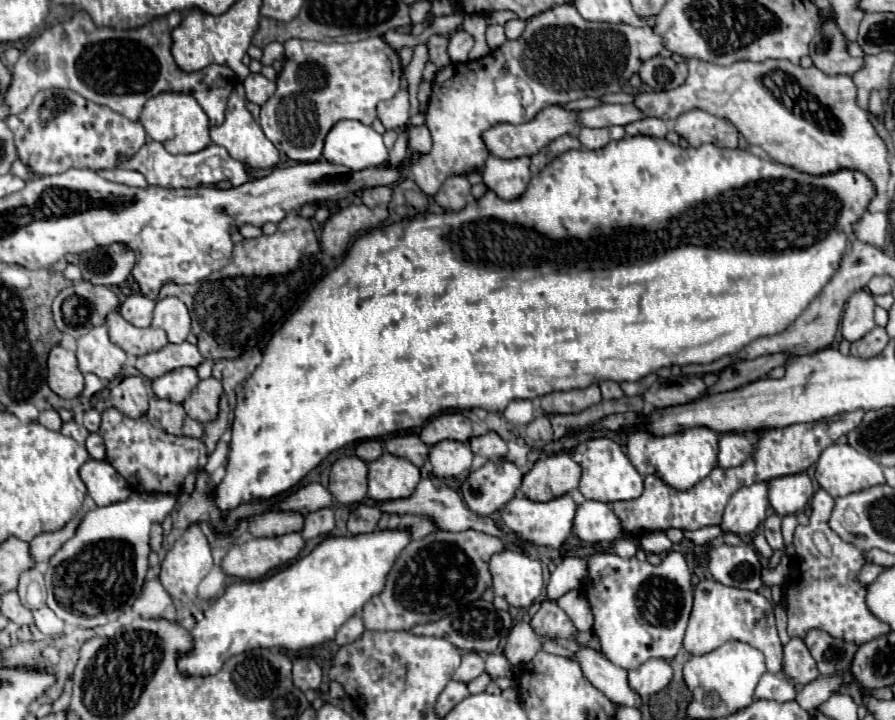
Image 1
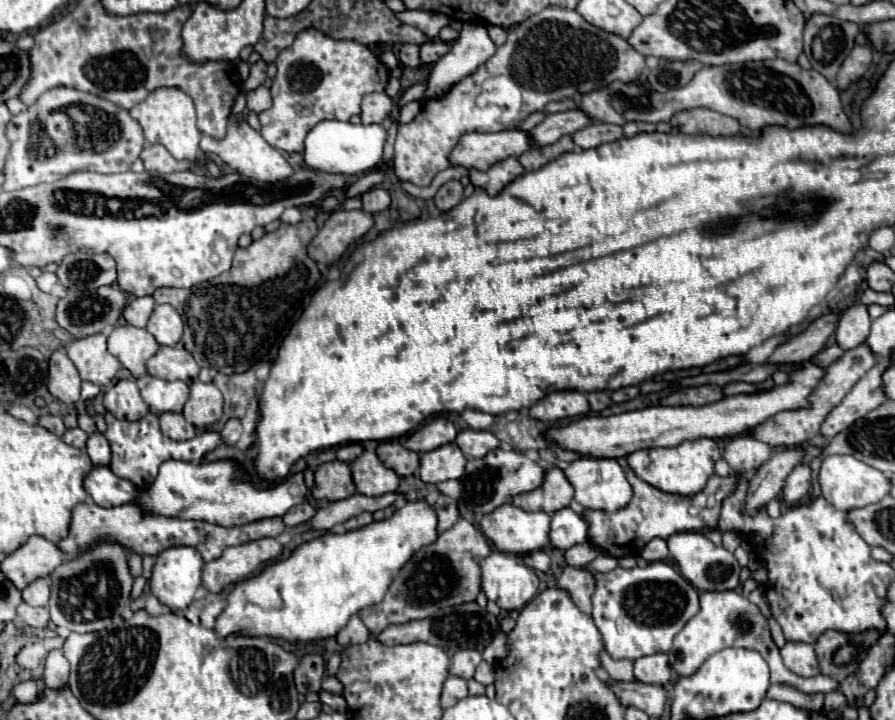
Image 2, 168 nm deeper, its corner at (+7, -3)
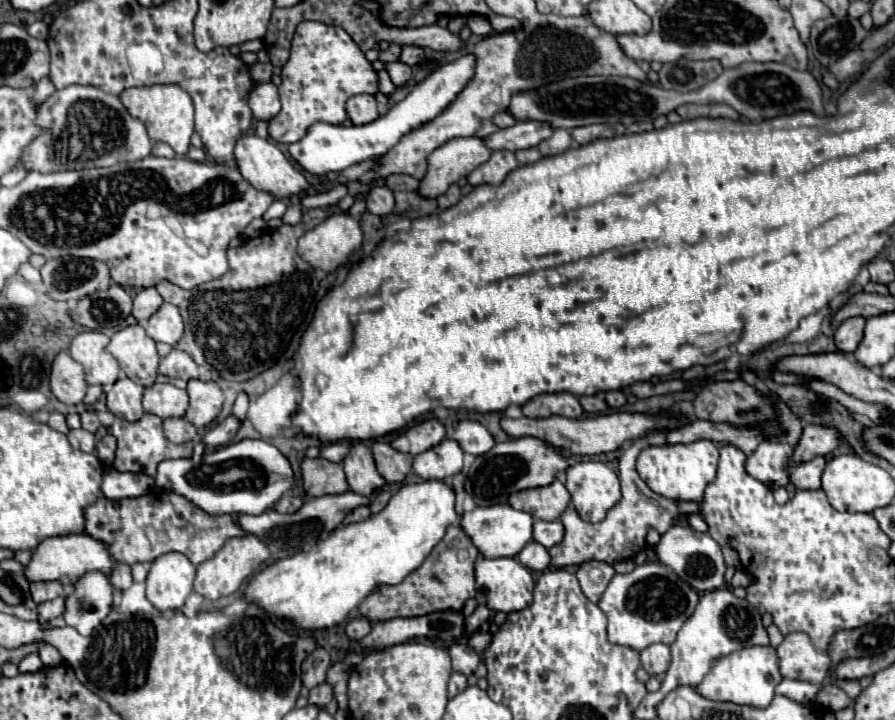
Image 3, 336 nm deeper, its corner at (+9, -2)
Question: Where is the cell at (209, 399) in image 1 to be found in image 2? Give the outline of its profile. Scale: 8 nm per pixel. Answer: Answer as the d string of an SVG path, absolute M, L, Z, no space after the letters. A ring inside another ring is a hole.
M193 380L189 400L183 408L185 420L189 420L197 428L207 428L215 424L223 414L223 394L221 390L209 382L203 384L199 380Z

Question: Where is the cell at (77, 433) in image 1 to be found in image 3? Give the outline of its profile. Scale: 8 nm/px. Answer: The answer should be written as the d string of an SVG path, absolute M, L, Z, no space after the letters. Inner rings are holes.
M71 429L67 439L79 451L85 451L85 453L93 453L95 451L95 435L85 431L85 429Z

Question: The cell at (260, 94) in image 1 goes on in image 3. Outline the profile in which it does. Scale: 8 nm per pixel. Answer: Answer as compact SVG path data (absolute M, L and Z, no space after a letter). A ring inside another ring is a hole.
M273 83L257 85L249 95L249 107L251 107L255 119L269 121L271 117L275 117L281 111L277 87Z

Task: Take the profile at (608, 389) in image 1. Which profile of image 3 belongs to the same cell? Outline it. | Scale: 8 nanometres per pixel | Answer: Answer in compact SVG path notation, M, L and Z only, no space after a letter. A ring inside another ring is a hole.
M603 395L579 397L579 403L581 403L581 407L583 407L587 413L599 413L599 411L605 411L605 409L607 409L607 403L605 403Z

